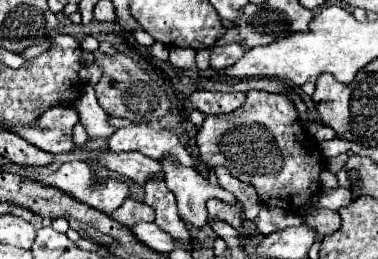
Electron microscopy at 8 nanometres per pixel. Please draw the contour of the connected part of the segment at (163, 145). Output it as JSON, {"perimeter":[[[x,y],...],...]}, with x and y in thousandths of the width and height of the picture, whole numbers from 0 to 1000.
{"perimeter":[[[341,479],[331,494],[315,494],[288,533],[288,579],[362,579],[410,618],[426,618],[437,595],[452,595],[484,641],[511,641],[511,610],[495,595],[484,556],[474,548],[474,525],[458,502],[405,502],[394,479]]]}

